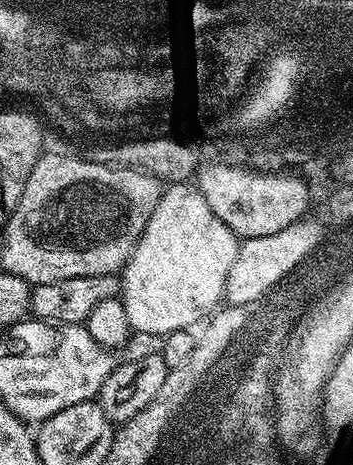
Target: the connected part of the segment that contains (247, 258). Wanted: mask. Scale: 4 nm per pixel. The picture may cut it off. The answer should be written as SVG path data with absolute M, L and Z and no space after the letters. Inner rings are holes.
M291 224L277 234L244 240L237 248L237 256L231 265L231 273L227 273L224 302L234 307L245 307L256 299L268 296L270 284L274 283L274 279L280 278L280 275L289 270L293 263L301 259L301 256L313 247L317 237L317 227L295 227Z

